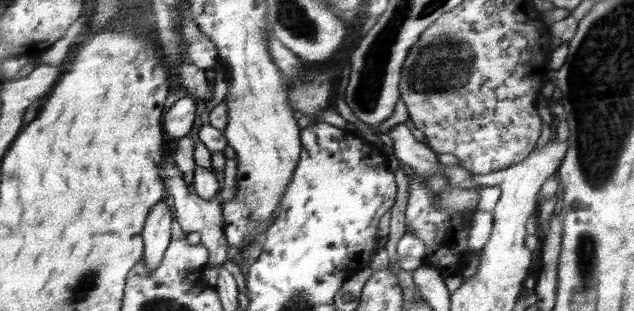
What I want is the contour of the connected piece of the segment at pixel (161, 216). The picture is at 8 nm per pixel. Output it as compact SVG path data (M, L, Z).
M170 202L157 204L149 213L144 225L145 269L153 273L161 263L169 243L172 241L172 210Z

